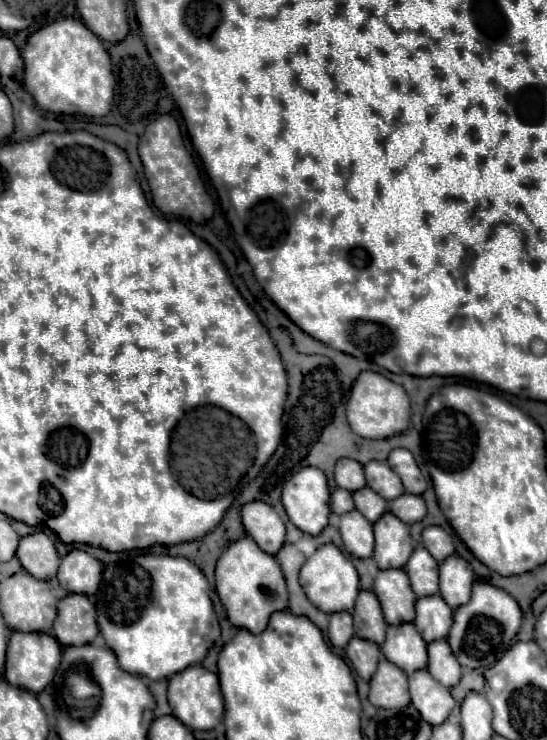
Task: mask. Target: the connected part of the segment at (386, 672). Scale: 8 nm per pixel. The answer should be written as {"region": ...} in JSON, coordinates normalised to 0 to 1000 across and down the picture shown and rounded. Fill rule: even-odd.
{"region":[[[698,889],[687,911],[676,919],[673,946],[687,957],[742,957],[750,951],[742,911]]]}

